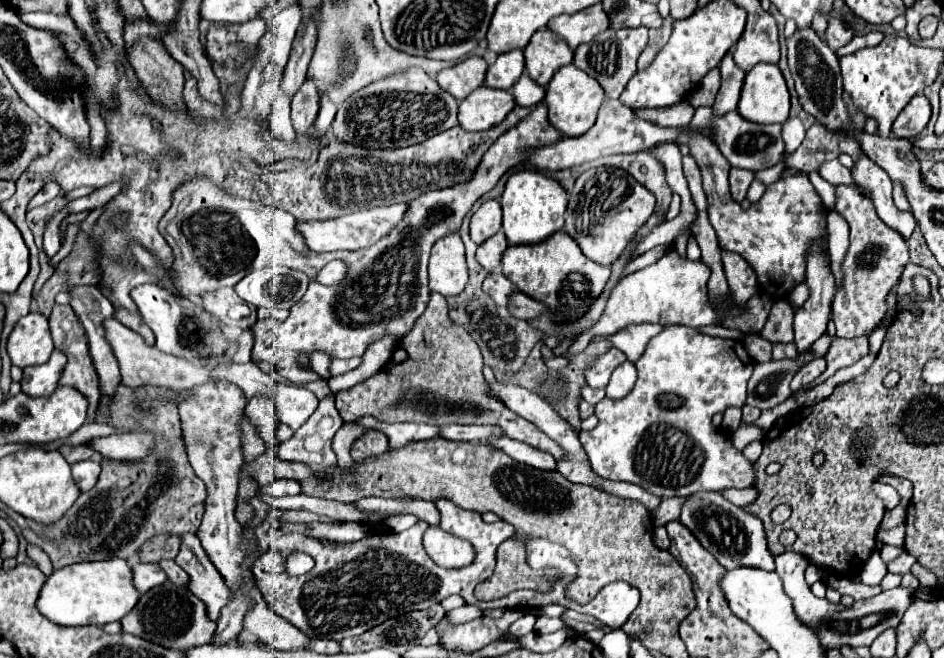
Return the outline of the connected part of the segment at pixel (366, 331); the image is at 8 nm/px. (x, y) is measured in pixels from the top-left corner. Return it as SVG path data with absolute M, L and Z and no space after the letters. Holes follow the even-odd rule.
M539 103L523 121L519 121L515 127L503 133L491 145L491 149L487 149L483 161L479 161L475 173L471 175L471 181L423 193L419 199L415 199L409 205L405 219L379 243L357 251L309 253L309 255L299 255L289 249L283 259L283 265L307 273L309 289L307 295L295 307L291 307L287 321L279 323L275 319L265 319L257 321L251 327L255 339L253 361L255 363L273 361L273 367L281 377L293 383L309 383L317 381L319 377L317 373L303 371L297 365L299 353L309 355L311 351L323 351L337 359L349 359L349 357L361 357L365 347L375 339L383 337L385 333L393 333L397 339L401 339L419 319L419 315L425 311L423 245L435 245L439 237L459 231L463 217L469 213L473 203L485 193L489 193L507 169L523 161L527 147L541 147L555 143L559 139L561 133L555 127L551 127L551 123L547 121L545 103ZM333 259L343 259L349 263L349 277L341 285L325 287L317 283L315 277Z

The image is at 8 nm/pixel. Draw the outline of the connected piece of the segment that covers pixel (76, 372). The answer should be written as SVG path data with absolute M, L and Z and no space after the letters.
M55 305L53 307L53 313L49 317L49 325L51 325L51 335L53 335L53 343L59 351L63 351L67 355L67 365L63 369L63 375L61 375L61 385L69 385L77 391L81 391L87 401L89 401L89 409L87 409L87 423L93 423L95 421L95 415L97 415L97 409L99 409L99 403L101 403L101 389L99 389L99 377L95 373L95 365L93 365L93 359L89 355L89 347L87 347L87 337L85 337L85 331L83 327L79 325L79 319L75 317L73 309L69 305Z

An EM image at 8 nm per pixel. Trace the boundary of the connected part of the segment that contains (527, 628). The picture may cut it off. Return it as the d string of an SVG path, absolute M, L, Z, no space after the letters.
M525 613L523 617L519 617L515 621L515 625L511 625L511 629L513 629L511 633L513 635L527 635L527 633L531 633L535 629L535 621L537 621L537 617L533 613Z

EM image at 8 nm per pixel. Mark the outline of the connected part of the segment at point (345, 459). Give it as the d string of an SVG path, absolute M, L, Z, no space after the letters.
M345 423L345 425L335 433L335 437L333 437L333 449L335 449L335 455L337 455L339 467L347 469L347 467L353 463L353 459L351 459L351 455L349 455L349 447L351 447L351 443L353 443L361 433L365 433L365 427L359 427L359 425L353 425L353 423Z

